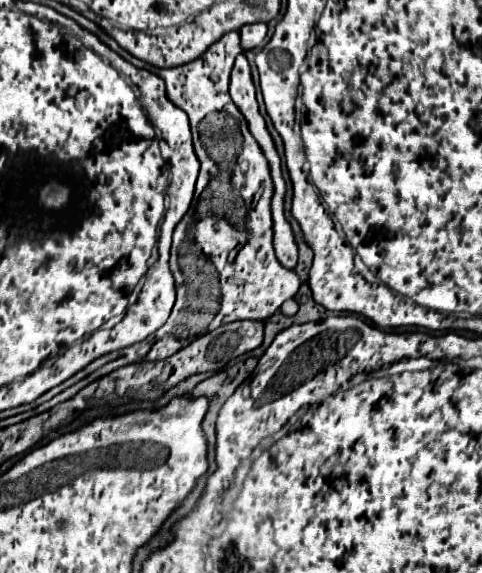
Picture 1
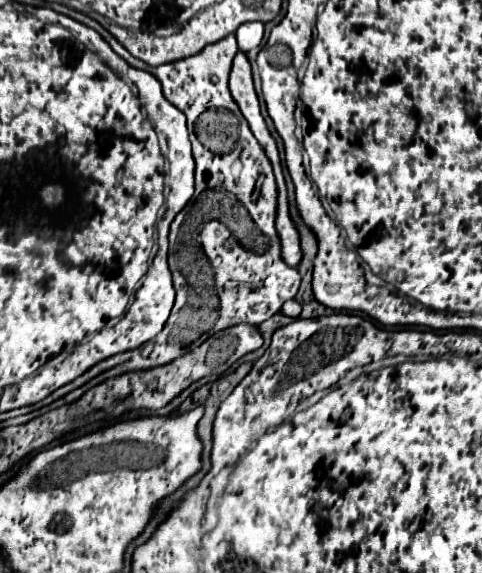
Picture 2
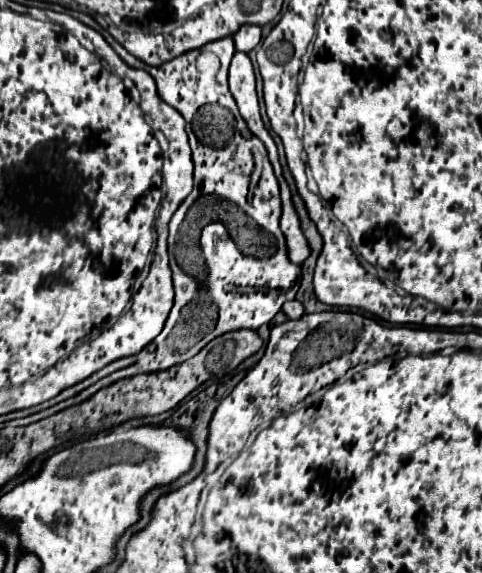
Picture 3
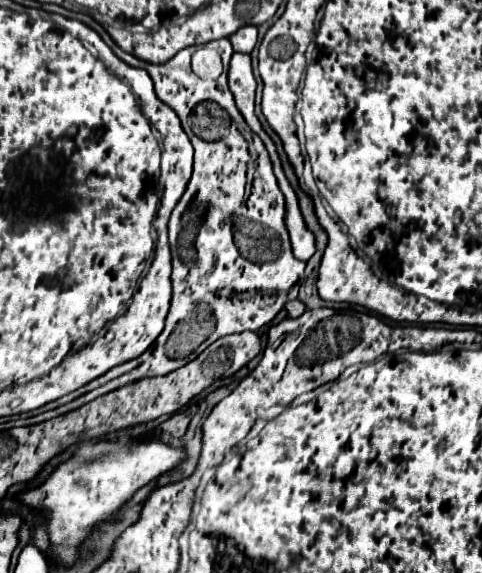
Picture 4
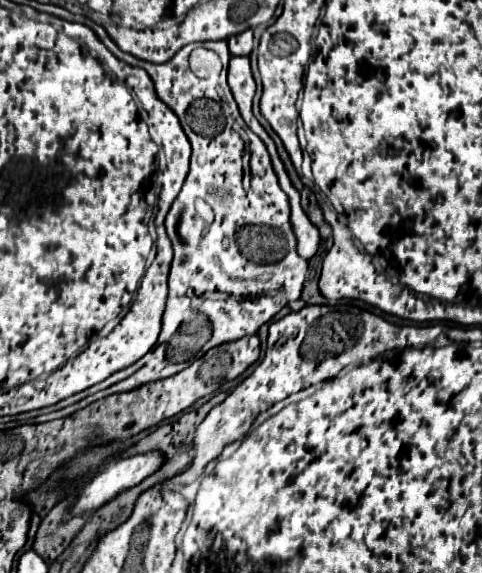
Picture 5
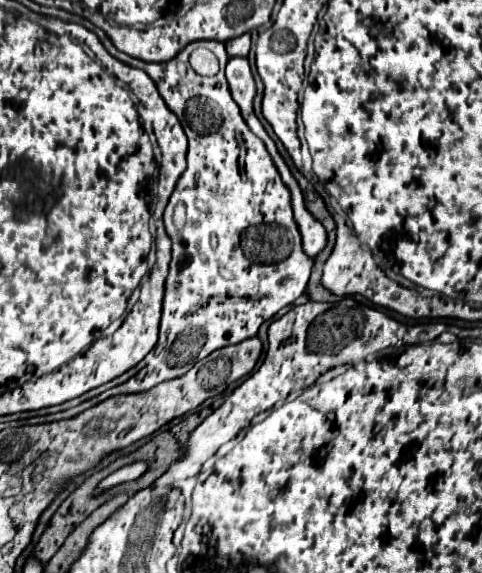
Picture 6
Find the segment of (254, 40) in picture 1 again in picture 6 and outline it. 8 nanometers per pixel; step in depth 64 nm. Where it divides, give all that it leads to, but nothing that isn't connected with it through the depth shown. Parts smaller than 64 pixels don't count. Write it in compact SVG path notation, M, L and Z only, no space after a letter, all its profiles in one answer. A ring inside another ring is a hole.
M246 32L244 36L228 40L226 50L228 50L230 56L248 56L248 52L250 52L250 34Z

